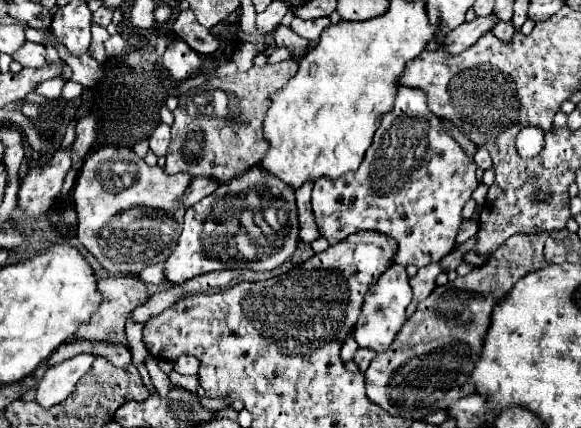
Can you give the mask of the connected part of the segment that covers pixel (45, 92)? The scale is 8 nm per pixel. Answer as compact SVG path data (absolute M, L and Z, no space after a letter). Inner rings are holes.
M57 76L57 78L53 78L53 80L47 80L47 82L39 84L39 86L35 88L35 92L37 92L39 96L59 100L59 98L61 98L61 90L63 90L63 86L65 86L65 82L67 82L67 78Z

